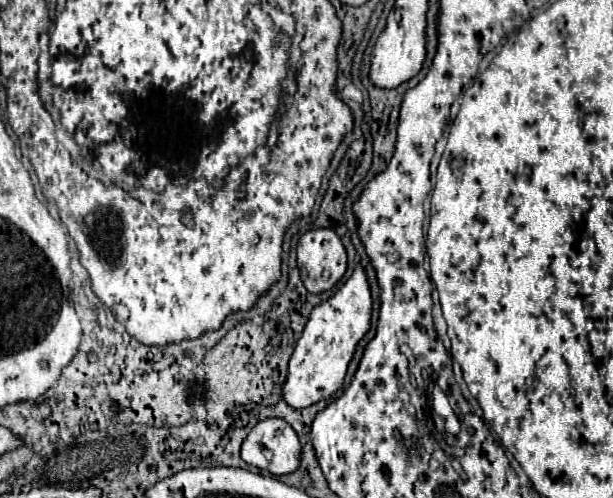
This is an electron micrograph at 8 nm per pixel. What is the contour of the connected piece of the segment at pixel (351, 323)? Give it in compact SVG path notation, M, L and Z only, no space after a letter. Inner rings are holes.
M357 263L353 275L347 283L325 303L319 303L303 329L301 339L289 361L289 375L283 387L283 397L293 409L303 409L323 399L329 399L337 389L341 389L349 361L357 349L357 343L365 337L371 327L371 291L365 269Z

